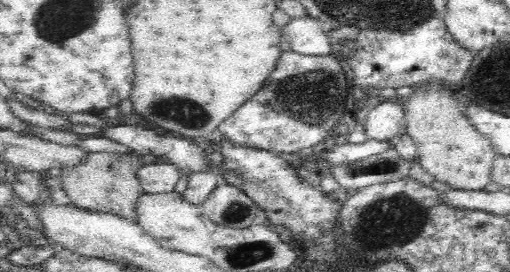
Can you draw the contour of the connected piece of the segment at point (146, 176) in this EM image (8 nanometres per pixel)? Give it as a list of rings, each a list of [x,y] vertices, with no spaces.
[[[148,159],[147,166],[139,170],[138,178],[147,195],[169,195],[176,191],[182,172],[164,161]]]

